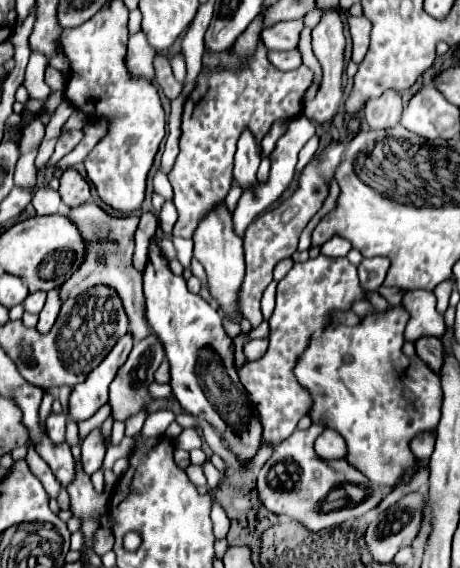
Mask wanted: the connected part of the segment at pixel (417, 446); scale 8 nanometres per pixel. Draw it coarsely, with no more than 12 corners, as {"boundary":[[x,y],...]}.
{"boundary":[[419,433],[409,443],[415,457],[433,453],[435,435]]}

